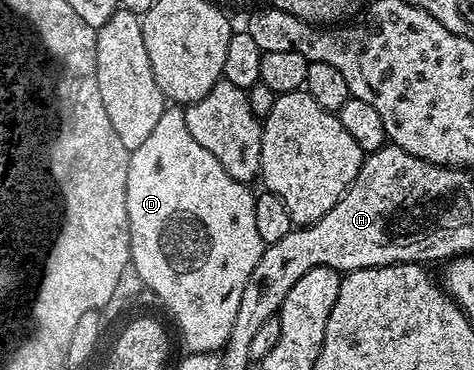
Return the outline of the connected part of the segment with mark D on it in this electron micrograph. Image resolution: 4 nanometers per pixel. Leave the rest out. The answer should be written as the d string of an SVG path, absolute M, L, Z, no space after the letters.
M167 108L148 140L130 151L126 185L130 261L134 262L145 289L170 309L187 351L196 354L221 351L232 332L232 324L236 324L240 292L244 292L244 284L252 276L252 268L256 268L256 260L260 260L264 249L260 232L256 232L256 194L250 189L247 183L232 180L220 160L192 140L182 108Z

